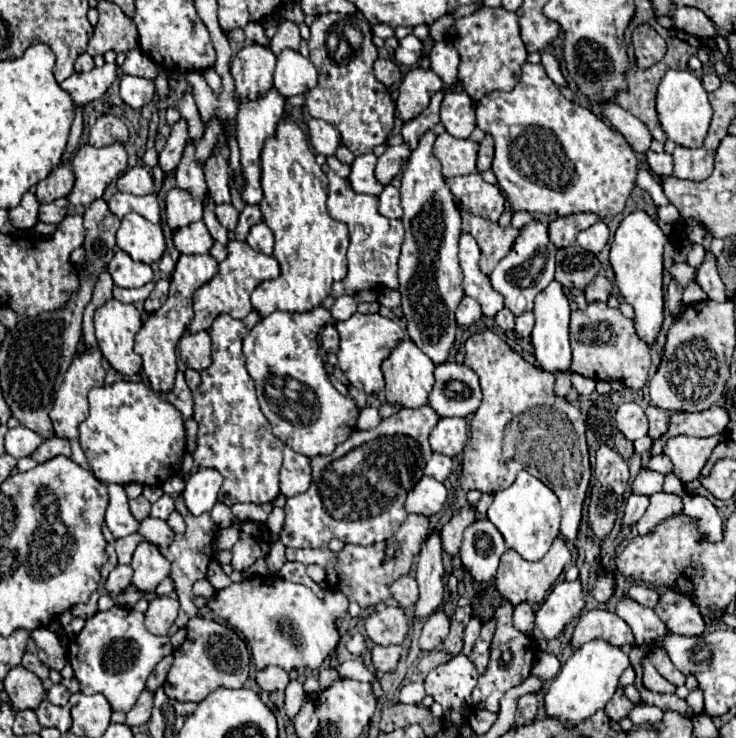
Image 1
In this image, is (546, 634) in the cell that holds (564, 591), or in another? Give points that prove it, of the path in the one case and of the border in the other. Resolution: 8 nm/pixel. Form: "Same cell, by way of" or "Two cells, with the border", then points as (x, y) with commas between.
Same cell, by way of (561, 613)

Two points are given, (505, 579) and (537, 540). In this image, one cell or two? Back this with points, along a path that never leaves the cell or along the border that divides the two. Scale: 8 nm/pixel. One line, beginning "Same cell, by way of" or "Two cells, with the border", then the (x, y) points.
Two cells, with the border (507, 550), (513, 549), (517, 551), (520, 557), (529, 562), (540, 561), (560, 535)

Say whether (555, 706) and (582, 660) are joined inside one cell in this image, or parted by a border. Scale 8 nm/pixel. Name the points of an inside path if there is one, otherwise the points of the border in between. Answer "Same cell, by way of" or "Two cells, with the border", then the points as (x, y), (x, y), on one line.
Same cell, by way of (572, 695)

